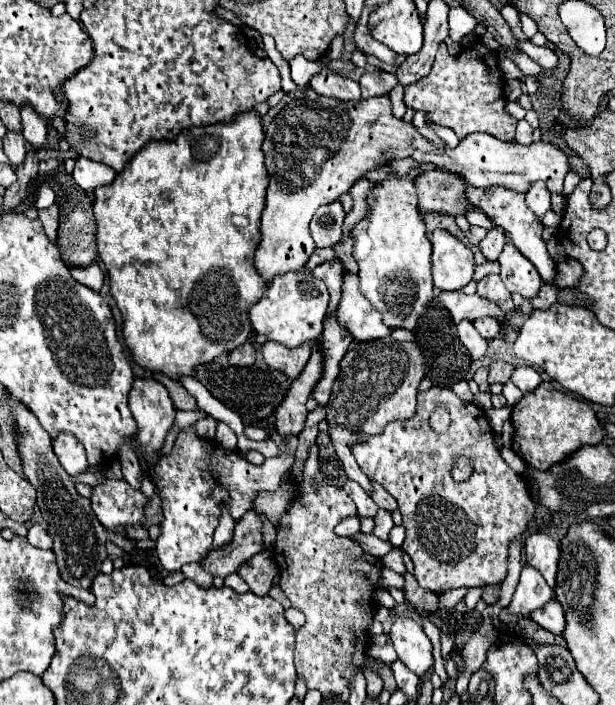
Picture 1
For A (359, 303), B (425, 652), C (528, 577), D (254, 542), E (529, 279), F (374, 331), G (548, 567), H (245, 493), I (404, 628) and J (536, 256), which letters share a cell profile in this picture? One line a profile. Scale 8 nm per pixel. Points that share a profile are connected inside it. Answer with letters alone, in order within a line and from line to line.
A F
B I
C
D
E
G
H
J

